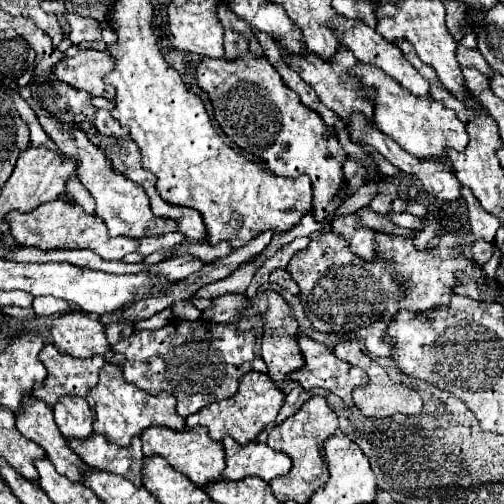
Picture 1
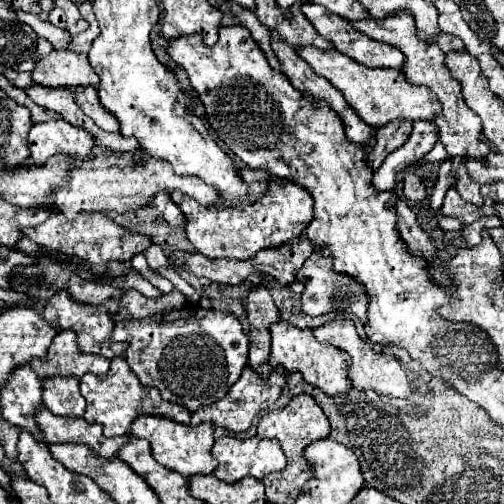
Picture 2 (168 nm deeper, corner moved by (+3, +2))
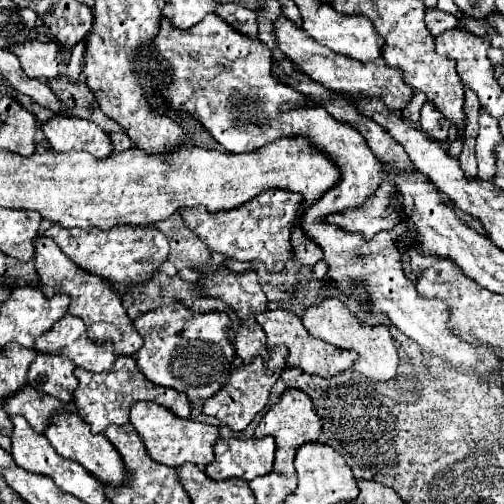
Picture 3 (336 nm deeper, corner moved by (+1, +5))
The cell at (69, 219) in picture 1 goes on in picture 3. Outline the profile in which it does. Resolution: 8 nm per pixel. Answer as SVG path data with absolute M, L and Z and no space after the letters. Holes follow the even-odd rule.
M59 223L51 225L43 233L45 237L51 237L59 249L69 255L79 267L111 279L115 285L125 287L131 283L141 283L149 279L153 271L167 259L169 253L169 241L167 237L155 229L153 225L149 227L133 227L133 225L115 225L109 231L93 229L93 231L79 231L79 229L63 229Z

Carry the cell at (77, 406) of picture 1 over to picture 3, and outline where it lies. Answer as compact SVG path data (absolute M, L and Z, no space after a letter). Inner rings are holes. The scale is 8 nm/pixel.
M37 355L35 363L31 363L27 379L31 387L47 395L53 395L65 403L75 401L79 379L75 377L75 363L71 363L71 359L59 359L59 355Z

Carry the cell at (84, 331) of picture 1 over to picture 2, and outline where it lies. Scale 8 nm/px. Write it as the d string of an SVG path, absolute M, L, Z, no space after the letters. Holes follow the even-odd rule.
M57 292L57 294L53 294L53 296L47 300L43 316L47 318L47 322L55 322L55 318L57 318L61 330L65 330L65 328L75 330L79 348L81 348L85 354L91 352L91 354L99 354L99 356L105 356L105 358L115 358L115 356L121 356L121 354L123 354L123 348L119 348L119 344L111 340L115 322L113 322L113 318L111 318L109 310L105 310L105 306L85 306L85 304L73 300L71 294L67 294L67 292Z

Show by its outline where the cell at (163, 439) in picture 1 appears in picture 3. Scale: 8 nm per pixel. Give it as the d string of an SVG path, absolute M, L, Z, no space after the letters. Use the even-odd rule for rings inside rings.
M151 401L135 403L135 407L131 409L131 423L137 429L137 433L143 437L151 459L155 459L163 465L179 467L183 463L195 463L199 469L205 469L215 459L213 445L219 437L219 427L213 427L207 423L197 423L191 419L181 419L181 417L173 415L169 409L155 405Z

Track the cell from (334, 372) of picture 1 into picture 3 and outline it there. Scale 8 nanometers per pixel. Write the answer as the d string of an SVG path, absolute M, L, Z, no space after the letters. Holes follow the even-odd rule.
M271 309L267 313L259 313L257 315L259 325L263 327L263 331L267 333L267 345L269 347L277 347L277 345L285 345L289 349L287 355L287 363L291 367L301 367L303 371L311 373L311 375L319 375L323 379L331 379L339 373L351 371L355 365L355 353L347 351L347 349L339 349L335 345L329 345L325 341L319 341L315 337L311 337L307 333L307 329L301 323L301 317L291 315L291 311L283 311L283 309Z

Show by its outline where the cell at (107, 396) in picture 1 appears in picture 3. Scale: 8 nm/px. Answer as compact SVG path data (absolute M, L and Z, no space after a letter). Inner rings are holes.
M117 357L113 363L113 369L105 373L91 373L91 371L77 367L75 375L79 379L79 387L75 389L75 405L79 409L81 419L91 425L93 433L103 433L109 425L125 425L129 421L129 411L137 401L153 401L157 405L171 409L177 417L187 419L191 415L191 405L187 397L167 387L147 383L147 379L143 379L143 375L135 371L133 357Z

